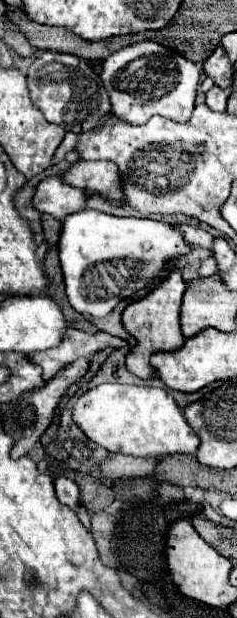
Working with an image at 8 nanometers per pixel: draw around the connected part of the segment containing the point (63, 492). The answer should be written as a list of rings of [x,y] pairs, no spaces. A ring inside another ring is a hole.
[[[61,476],[61,478],[57,478],[57,480],[55,480],[55,492],[57,492],[59,502],[61,502],[61,504],[65,504],[65,506],[69,506],[71,510],[75,510],[75,512],[77,512],[77,516],[79,516],[79,520],[89,528],[89,514],[87,514],[85,506],[81,506],[77,484],[75,484],[73,480],[69,480],[69,478],[63,478],[63,476]]]

